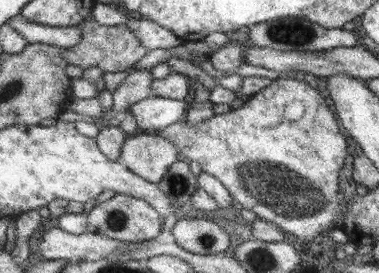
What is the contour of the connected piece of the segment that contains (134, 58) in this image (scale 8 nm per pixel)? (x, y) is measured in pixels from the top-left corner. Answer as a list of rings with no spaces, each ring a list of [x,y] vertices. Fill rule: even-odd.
[[[87,18],[79,22],[79,25],[75,25],[75,28],[79,28],[81,41],[73,47],[61,49],[61,54],[65,62],[78,66],[82,70],[97,67],[102,73],[125,72],[131,66],[135,66],[135,62],[141,61],[148,52],[147,48],[141,46],[136,36],[123,24],[101,26],[91,18]]]

